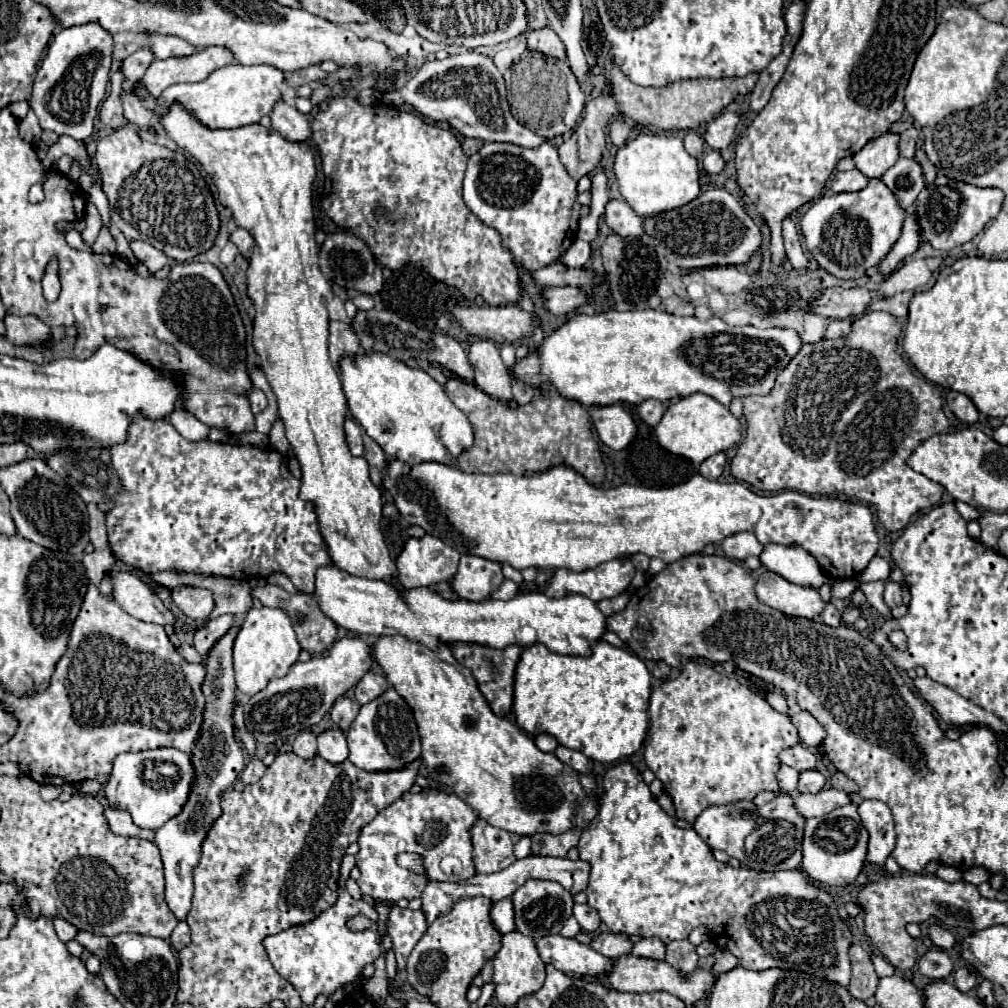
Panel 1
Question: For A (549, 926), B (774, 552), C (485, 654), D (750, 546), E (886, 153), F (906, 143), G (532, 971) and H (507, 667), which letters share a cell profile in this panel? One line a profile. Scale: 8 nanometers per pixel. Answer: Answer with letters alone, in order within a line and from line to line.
A
B
C H
D
E
F
G

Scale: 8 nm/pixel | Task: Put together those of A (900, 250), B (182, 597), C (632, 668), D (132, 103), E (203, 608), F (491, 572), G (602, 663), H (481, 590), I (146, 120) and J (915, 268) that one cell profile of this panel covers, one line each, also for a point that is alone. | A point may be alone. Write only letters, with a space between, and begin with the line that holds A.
A
B E
C G
D I
F H
J

